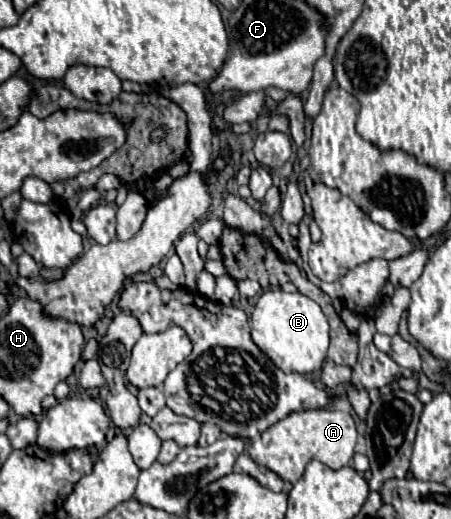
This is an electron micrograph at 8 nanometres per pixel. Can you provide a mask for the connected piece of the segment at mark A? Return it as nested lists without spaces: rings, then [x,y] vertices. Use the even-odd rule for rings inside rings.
[[[315,408],[315,410],[293,412],[287,418],[279,420],[277,424],[269,426],[259,436],[259,440],[251,442],[247,452],[257,464],[279,474],[283,482],[295,484],[301,478],[305,464],[313,458],[317,458],[319,462],[327,464],[333,470],[347,466],[355,454],[353,450],[355,444],[357,444],[357,428],[349,412]]]

